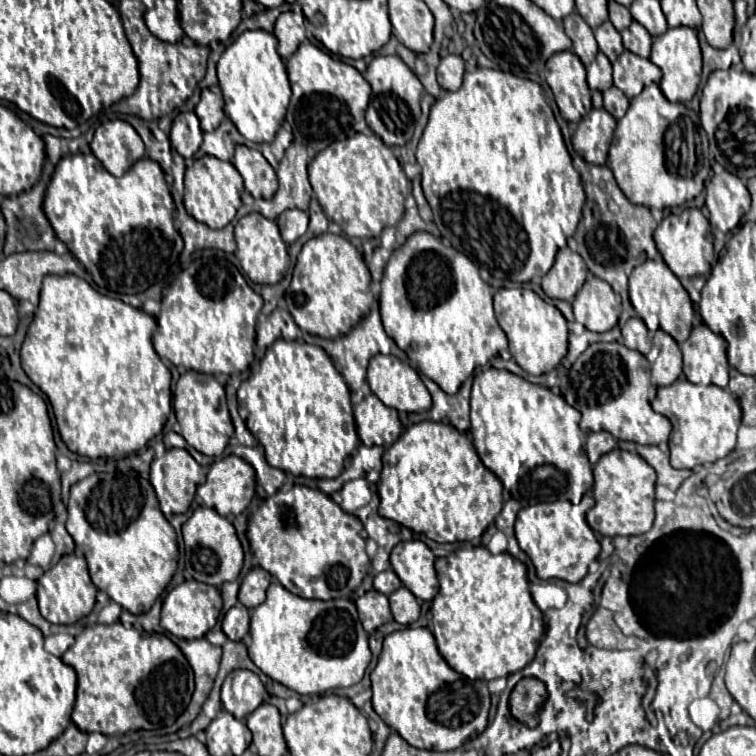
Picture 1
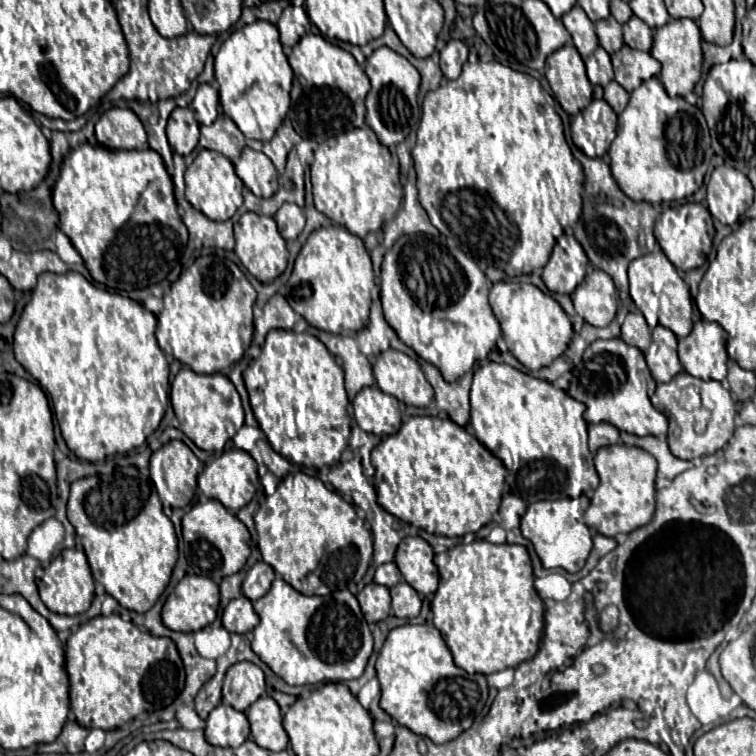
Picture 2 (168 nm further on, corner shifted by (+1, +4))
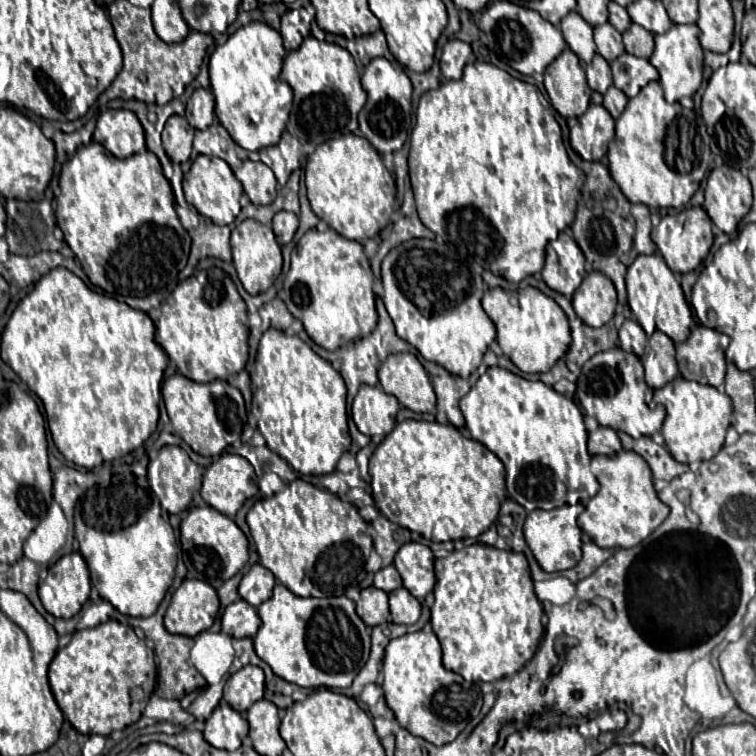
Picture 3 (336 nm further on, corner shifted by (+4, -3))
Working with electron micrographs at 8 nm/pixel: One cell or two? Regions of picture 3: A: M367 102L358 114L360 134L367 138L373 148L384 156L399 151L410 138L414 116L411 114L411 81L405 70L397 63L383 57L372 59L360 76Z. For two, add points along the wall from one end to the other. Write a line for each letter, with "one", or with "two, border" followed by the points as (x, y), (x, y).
A: one

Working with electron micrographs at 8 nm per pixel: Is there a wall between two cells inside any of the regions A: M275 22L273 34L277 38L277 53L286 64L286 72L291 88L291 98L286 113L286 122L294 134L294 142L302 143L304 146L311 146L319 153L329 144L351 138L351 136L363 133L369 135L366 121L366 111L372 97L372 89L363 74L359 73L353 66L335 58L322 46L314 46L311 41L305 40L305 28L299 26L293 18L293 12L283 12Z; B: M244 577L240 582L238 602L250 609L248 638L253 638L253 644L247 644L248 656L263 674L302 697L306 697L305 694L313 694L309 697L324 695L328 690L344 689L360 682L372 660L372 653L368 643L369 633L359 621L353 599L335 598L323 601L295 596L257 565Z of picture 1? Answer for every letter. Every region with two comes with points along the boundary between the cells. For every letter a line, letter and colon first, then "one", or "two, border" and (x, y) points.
A: two, border (305, 41), (294, 51), (284, 61)
B: two, border (273, 578), (266, 589), (264, 600), (250, 609)

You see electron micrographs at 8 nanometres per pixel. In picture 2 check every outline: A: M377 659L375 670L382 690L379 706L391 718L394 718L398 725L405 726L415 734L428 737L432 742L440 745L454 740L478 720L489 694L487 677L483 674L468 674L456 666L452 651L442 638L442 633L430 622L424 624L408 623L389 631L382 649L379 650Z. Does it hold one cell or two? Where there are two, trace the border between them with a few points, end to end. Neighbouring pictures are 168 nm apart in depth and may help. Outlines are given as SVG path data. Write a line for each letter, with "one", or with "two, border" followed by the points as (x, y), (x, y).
A: one

